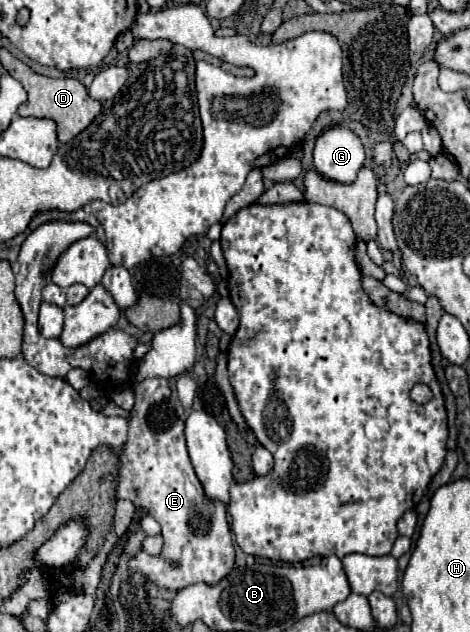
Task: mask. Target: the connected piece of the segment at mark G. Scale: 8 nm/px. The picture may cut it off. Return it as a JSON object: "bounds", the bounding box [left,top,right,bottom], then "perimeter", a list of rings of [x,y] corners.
{"bounds":[314,128,364,182],"perimeter":[[[346,128],[324,130],[314,148],[314,170],[330,182],[354,182],[364,166],[360,138]]]}

